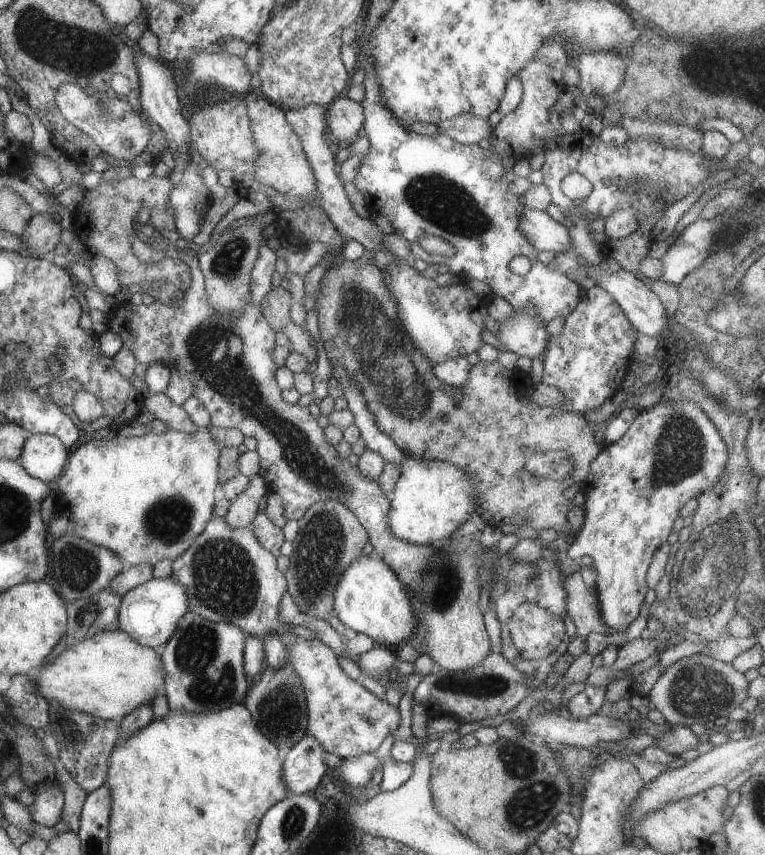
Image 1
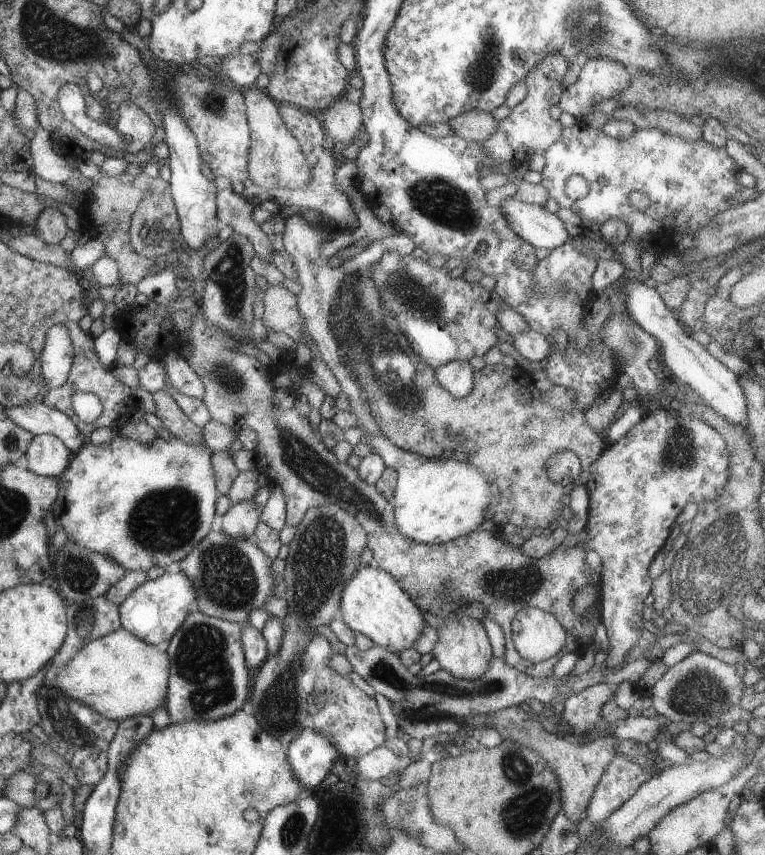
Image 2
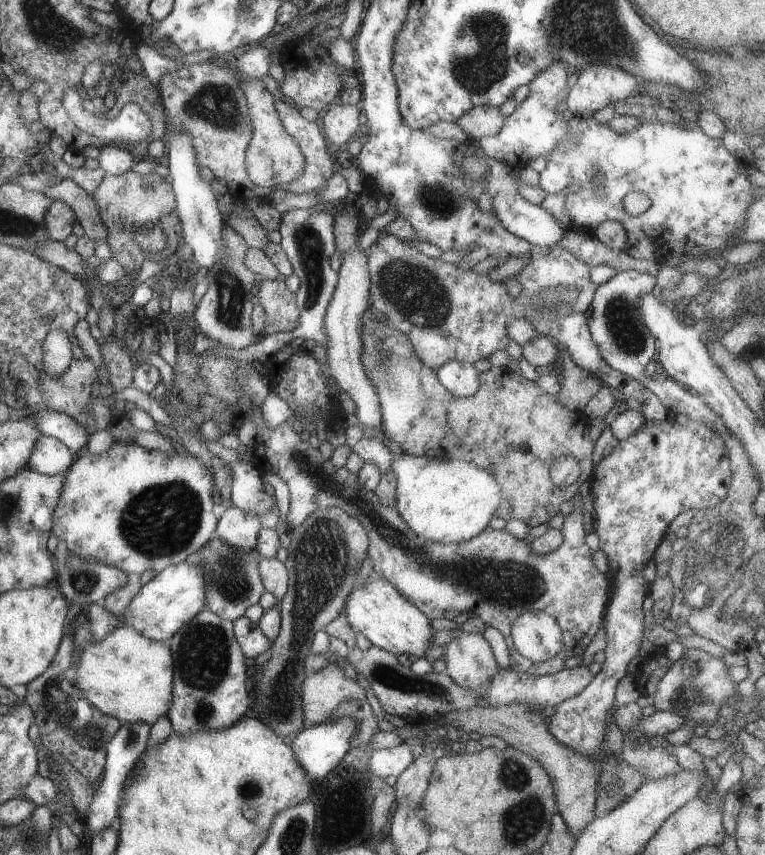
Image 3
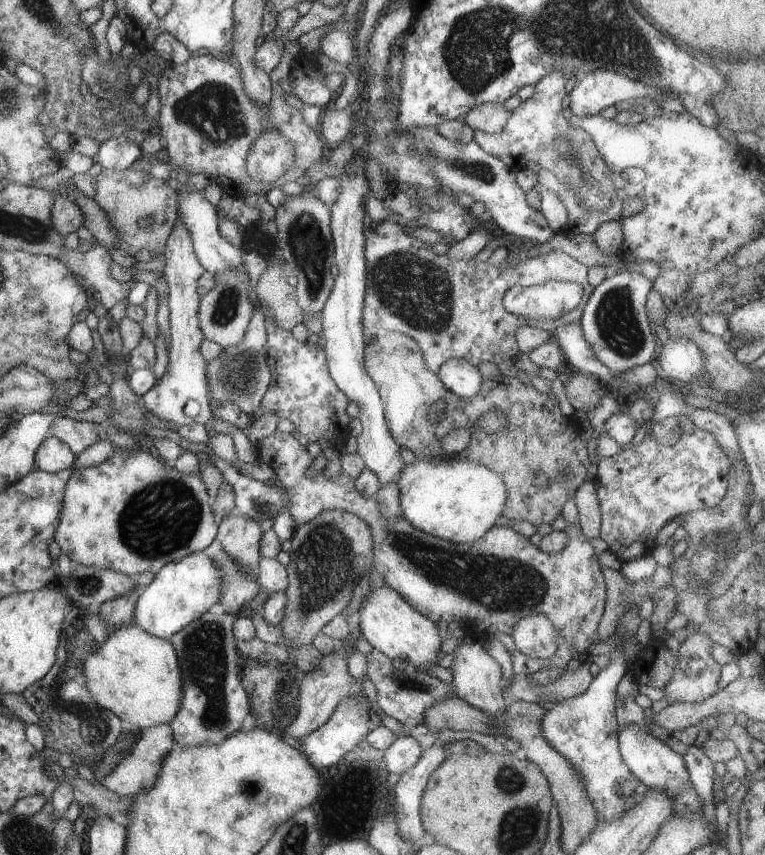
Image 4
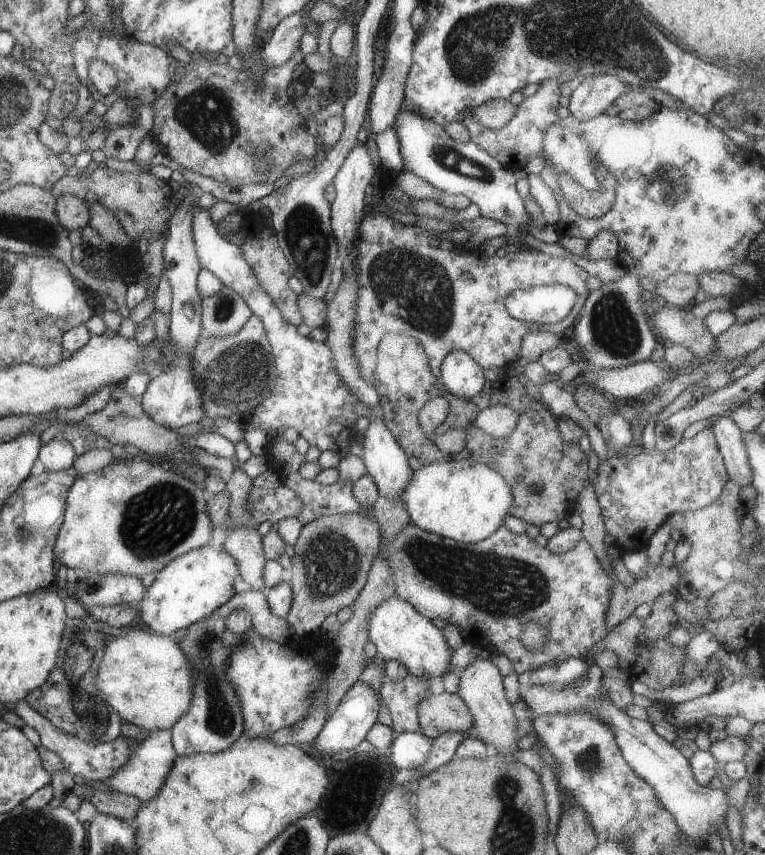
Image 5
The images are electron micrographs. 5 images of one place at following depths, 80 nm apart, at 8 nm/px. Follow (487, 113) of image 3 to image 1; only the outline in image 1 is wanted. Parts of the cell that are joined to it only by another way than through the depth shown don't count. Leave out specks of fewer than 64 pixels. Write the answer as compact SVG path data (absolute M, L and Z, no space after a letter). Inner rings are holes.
M470 113L440 121L436 126L440 129L440 134L465 145L478 145L480 140L489 139L493 134L493 126L487 118Z

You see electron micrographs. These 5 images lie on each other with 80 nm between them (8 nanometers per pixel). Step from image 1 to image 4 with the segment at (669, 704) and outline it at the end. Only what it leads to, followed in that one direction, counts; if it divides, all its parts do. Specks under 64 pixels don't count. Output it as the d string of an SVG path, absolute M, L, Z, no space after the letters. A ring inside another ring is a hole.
M696 632L691 634L681 643L677 650L678 660L673 677L665 684L666 697L661 701L653 702L651 706L654 715L657 715L666 705L670 703L698 702L716 694L721 688L720 680L721 665L712 657L713 640L706 633Z

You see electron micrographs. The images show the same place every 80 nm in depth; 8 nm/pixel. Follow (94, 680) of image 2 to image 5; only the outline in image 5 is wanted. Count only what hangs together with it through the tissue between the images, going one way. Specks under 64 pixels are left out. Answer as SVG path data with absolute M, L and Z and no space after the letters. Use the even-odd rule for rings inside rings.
M135 626L126 628L130 630L124 636L107 637L95 683L103 699L122 720L149 731L171 730L191 707L195 695L194 667L172 637Z

